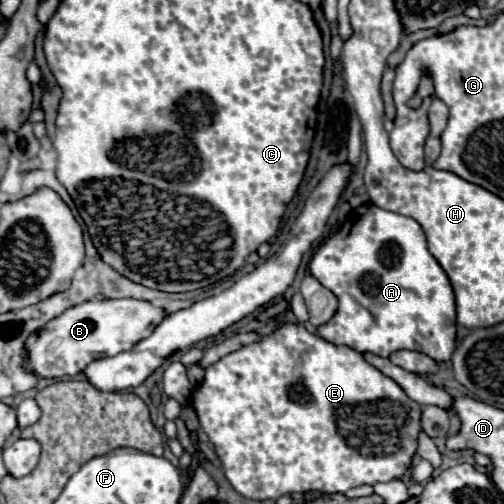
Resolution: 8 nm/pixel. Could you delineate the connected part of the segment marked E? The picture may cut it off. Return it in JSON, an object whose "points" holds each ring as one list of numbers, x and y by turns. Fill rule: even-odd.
{"points":[[283,323,273,333,261,337,255,343,241,347,239,351,225,355,215,365,207,367,203,383,191,395,191,403,197,411,201,429,207,433,209,441,213,443,215,453,221,459,225,477,229,479,233,489,241,493,243,497,257,499,257,501,263,501,263,499,277,501,281,495,309,493,309,491,321,491,325,495,333,495,333,493,345,493,347,489,353,489,359,485,375,485,375,483,387,483,387,481,399,479,413,465,413,457,417,453,417,437,421,433,421,405,409,399,407,393,391,377,383,375,377,367,367,363,359,351,351,347,327,343,319,335,309,333,299,323]]}

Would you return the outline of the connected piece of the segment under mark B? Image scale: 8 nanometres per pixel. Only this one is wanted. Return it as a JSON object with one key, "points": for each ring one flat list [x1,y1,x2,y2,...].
{"points":[[139,299,85,301,51,319,51,323,43,327,43,331,35,331,35,335,27,339,27,359,23,367,27,367,27,371,35,371,35,375,39,375,41,379,75,377,77,373,83,373,83,369,91,361,131,349,135,343,151,335,151,331,163,321,163,317,163,309]]}

